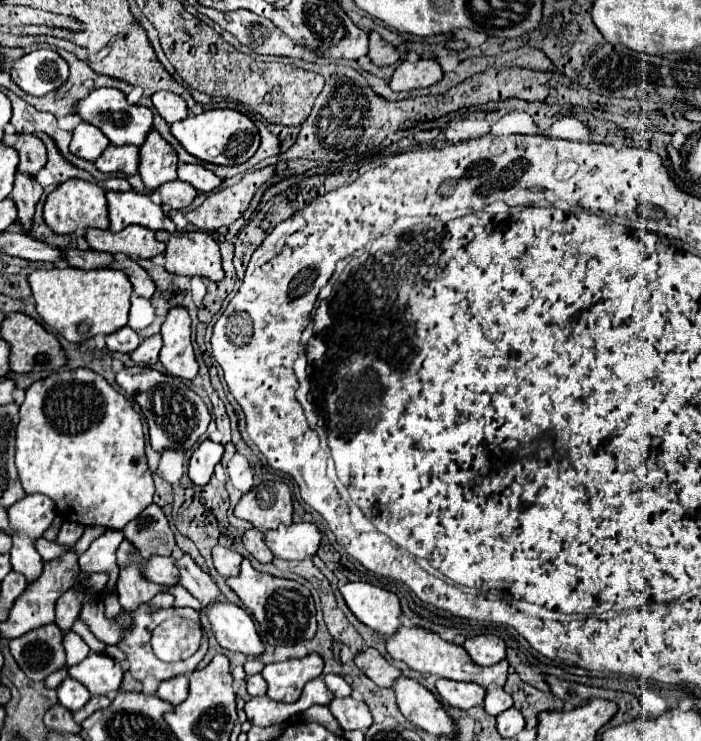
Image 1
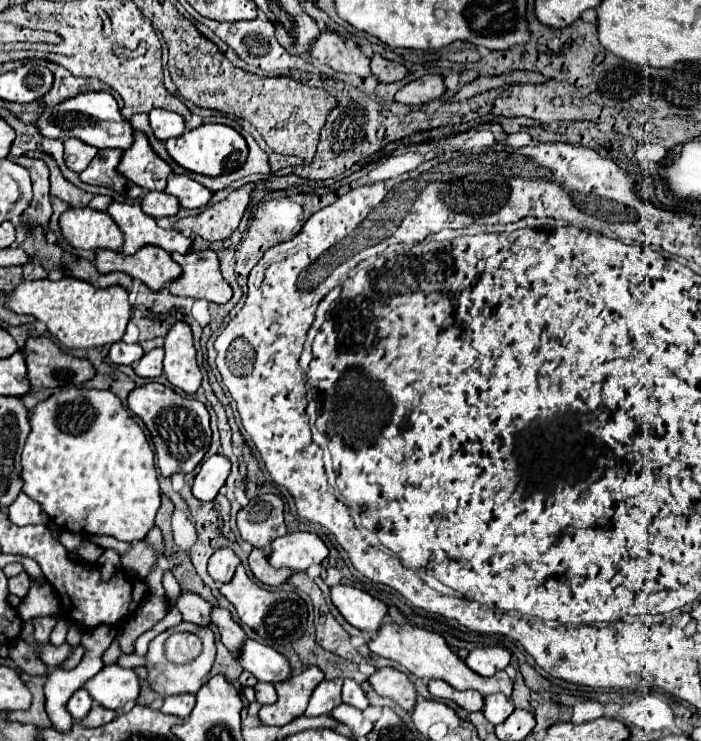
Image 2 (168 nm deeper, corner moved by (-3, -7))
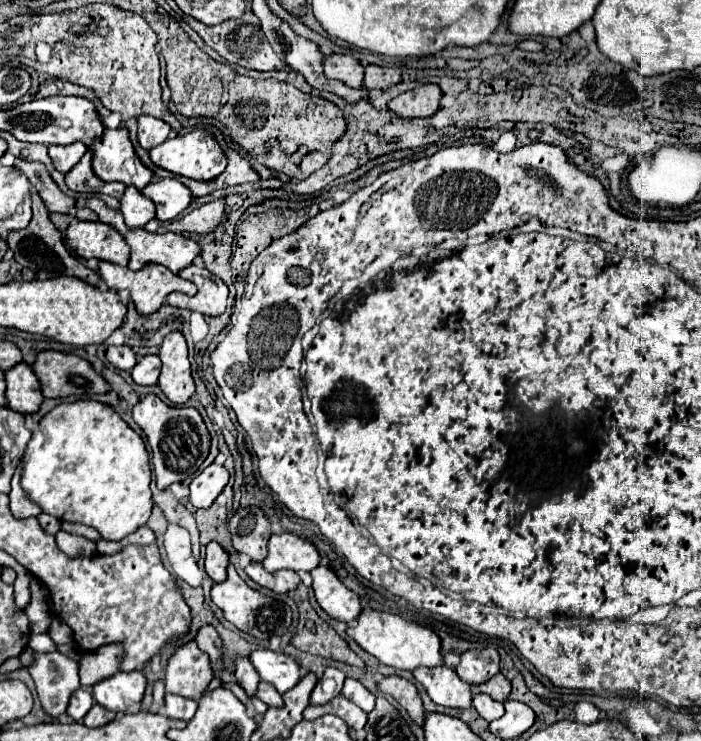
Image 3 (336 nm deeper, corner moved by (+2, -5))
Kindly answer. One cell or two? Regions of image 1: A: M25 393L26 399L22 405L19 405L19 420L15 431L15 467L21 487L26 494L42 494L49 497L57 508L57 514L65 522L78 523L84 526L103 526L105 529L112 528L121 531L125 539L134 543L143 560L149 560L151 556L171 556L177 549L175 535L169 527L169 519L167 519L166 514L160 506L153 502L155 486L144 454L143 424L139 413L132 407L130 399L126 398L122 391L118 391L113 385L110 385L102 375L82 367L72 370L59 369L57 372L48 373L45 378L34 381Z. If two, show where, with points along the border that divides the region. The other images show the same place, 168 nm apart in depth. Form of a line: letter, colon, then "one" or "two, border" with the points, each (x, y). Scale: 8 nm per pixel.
A: two, border (152, 502), (136, 516), (120, 530)

